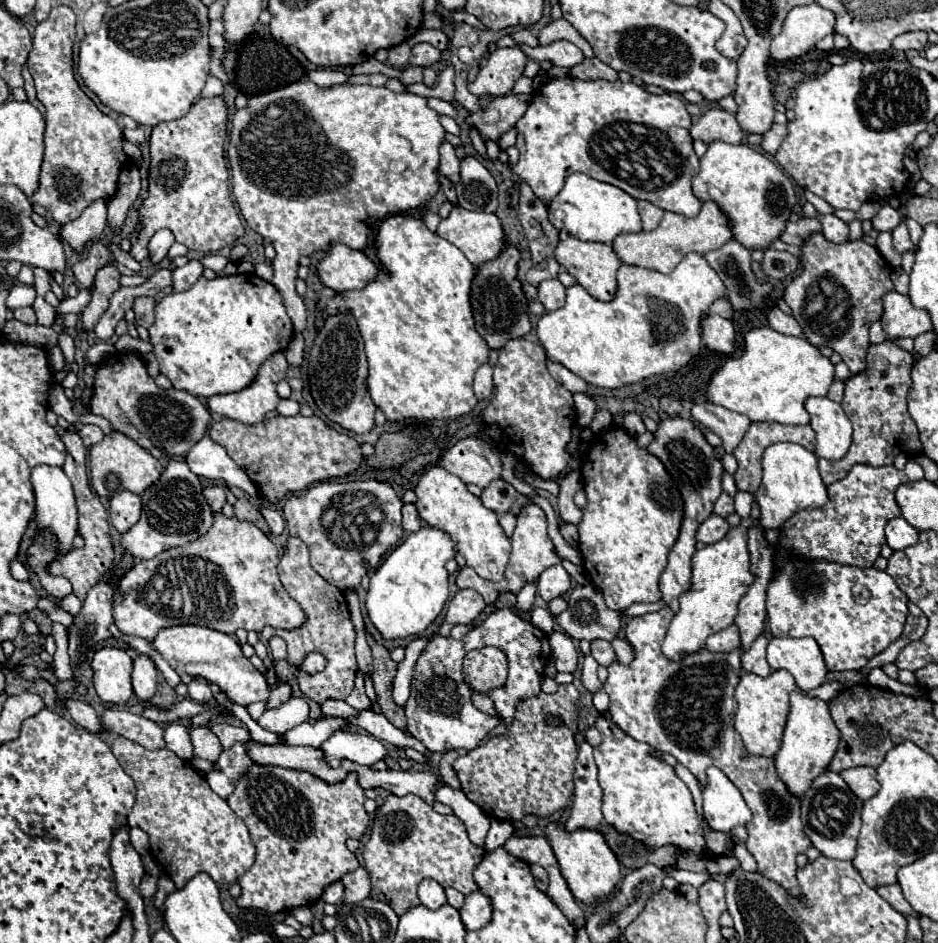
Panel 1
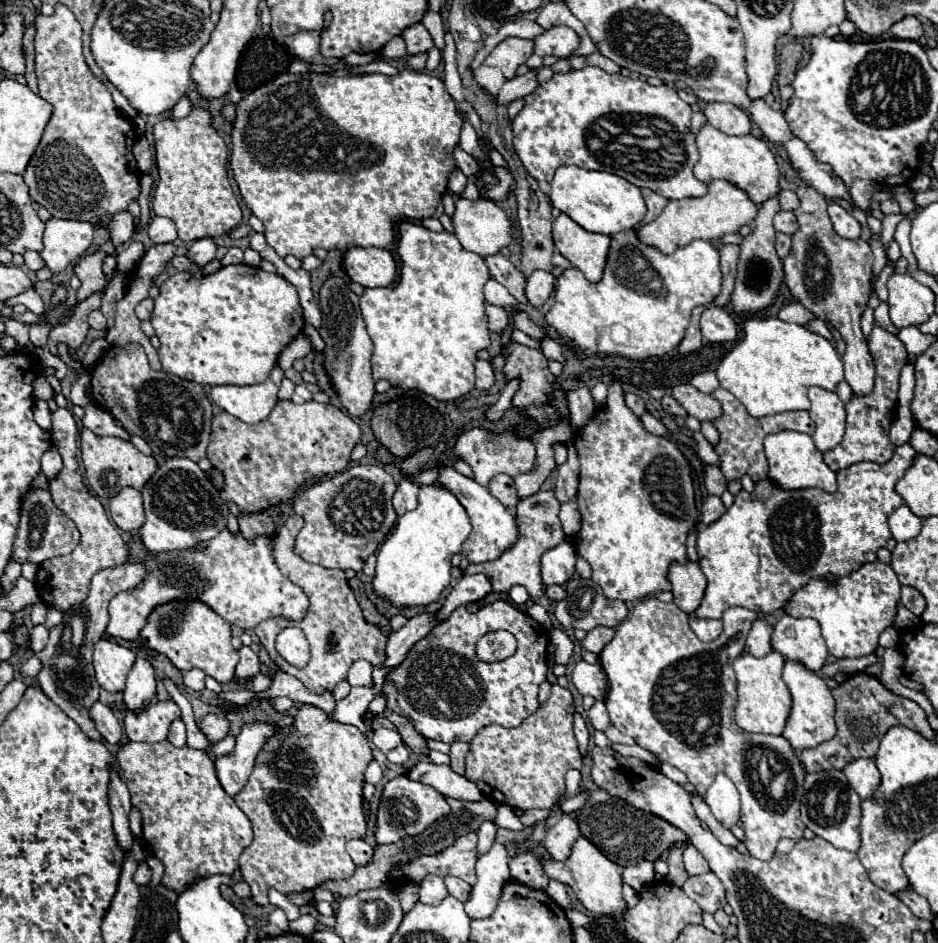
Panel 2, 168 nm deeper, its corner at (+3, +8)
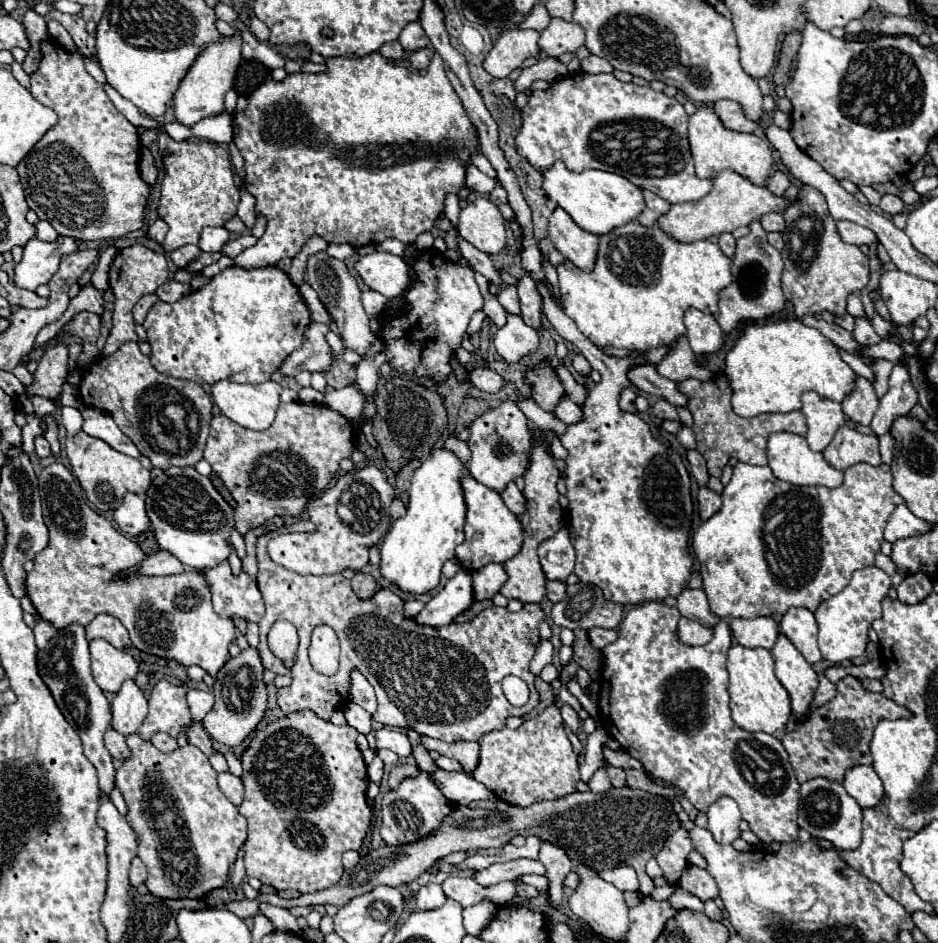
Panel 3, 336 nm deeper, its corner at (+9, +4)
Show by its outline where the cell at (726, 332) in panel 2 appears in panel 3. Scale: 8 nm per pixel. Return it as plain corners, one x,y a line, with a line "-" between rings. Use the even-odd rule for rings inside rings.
688,309
686,317
684,317
684,325
688,329
686,337
696,355
714,353
722,347
724,333
722,333
720,325
716,323
714,315
702,313
698,309

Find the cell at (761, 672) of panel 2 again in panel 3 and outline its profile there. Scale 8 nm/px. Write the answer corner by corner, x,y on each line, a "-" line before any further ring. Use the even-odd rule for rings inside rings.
732,645
728,649
728,693
730,693
730,711
738,727
746,731
764,731
778,735
784,731
790,717
788,693
774,675
774,659
768,649
750,649
744,645

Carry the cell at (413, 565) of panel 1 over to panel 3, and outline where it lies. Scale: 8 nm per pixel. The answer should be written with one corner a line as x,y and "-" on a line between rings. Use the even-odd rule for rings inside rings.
434,449
432,455
414,471
410,485
408,513
396,519
386,533
380,553
380,569
388,581
394,581
402,591
422,595
432,591
442,575
444,561
454,557
456,545
464,541
464,489
460,479
468,475
466,463
462,463
450,449

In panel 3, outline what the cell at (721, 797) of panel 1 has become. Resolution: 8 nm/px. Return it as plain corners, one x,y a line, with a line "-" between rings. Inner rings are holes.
722,797
708,809
708,831
718,843
732,843
740,837
740,809
734,799

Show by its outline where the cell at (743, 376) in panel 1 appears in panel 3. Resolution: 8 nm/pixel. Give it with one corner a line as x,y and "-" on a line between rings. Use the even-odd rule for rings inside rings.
800,319
748,325
728,353
724,373
732,383
732,407
740,417
800,409
800,395
804,391
816,391
824,399
842,401
854,391
856,381
856,373
842,361
838,347

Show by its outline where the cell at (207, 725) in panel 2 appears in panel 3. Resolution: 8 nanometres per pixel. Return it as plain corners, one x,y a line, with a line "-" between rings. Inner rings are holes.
248,647
238,657
228,659
226,665
218,671
216,683
212,687
216,703
212,711
206,713
206,717
202,719
206,731
210,733
214,741
230,745
230,747
240,745
256,729
256,725
260,723
268,707
268,689
262,679
262,673
264,673
264,667
262,667
260,653
256,647
-
226,695
230,695
230,709
228,709

